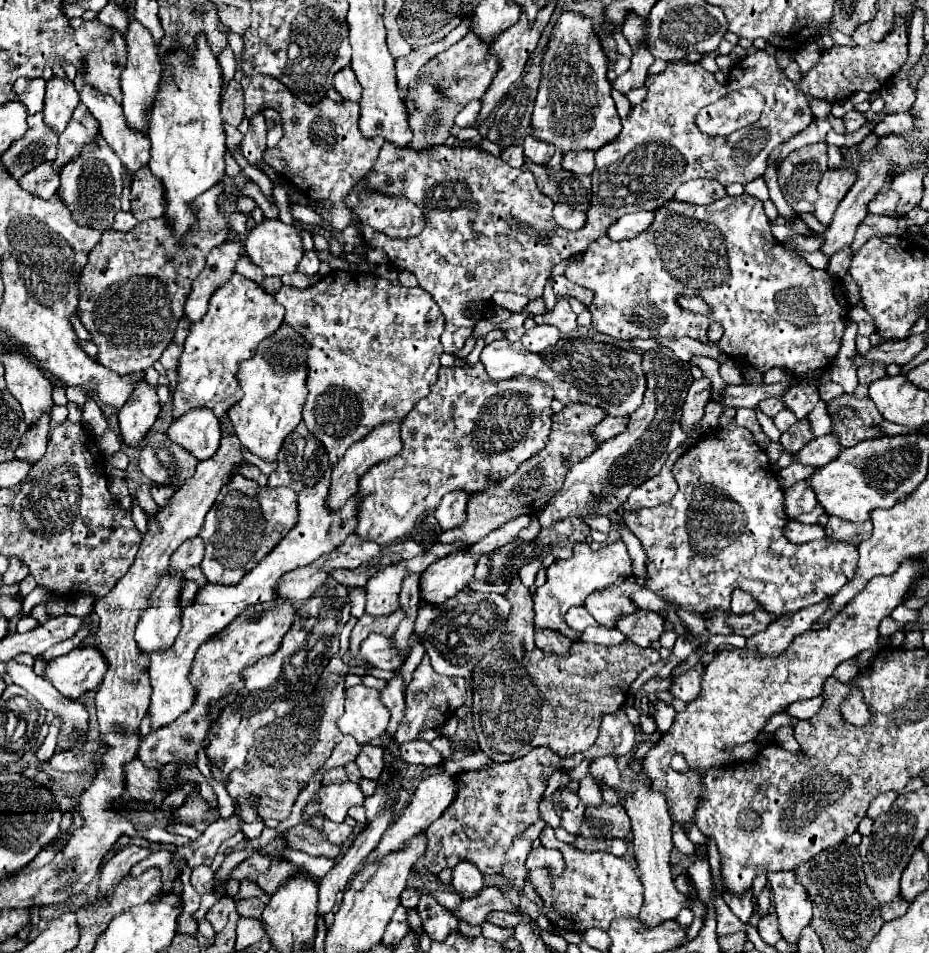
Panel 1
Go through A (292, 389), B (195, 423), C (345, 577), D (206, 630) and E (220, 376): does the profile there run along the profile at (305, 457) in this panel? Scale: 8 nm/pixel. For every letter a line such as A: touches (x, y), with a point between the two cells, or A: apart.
A: touches (282, 445)
B: apart
C: apart
D: touches (315, 483)
E: apart

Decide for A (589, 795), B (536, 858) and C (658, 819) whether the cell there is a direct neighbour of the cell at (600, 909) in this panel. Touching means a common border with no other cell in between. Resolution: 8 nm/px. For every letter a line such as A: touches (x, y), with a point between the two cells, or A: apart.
A: apart
B: touches (560, 853)
C: touches (643, 890)

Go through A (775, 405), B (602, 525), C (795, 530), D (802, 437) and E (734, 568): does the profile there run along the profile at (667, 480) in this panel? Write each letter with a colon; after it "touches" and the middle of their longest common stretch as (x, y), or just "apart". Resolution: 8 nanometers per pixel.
A: apart
B: apart
C: apart
D: apart
E: touches (672, 496)

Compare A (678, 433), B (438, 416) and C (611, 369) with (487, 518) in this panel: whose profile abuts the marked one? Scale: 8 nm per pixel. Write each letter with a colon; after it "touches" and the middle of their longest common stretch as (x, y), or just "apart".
A: touches (565, 477)
B: touches (522, 462)
C: touches (588, 405)

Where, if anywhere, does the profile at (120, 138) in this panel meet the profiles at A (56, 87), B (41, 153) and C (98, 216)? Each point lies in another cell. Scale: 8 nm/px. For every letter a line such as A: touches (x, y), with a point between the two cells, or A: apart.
A: touches (76, 91)
B: apart
C: touches (114, 152)

